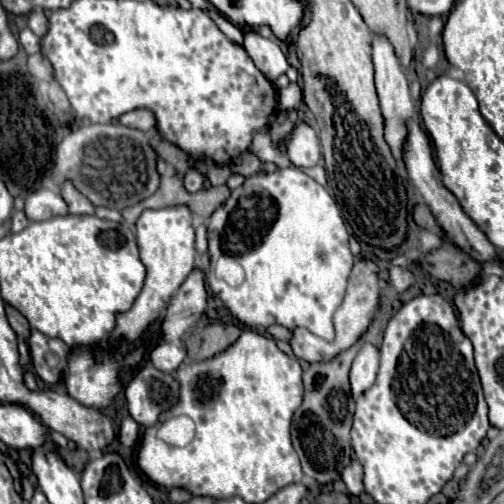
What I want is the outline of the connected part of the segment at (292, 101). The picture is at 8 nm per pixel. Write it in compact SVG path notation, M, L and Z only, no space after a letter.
M289 83L285 89L279 91L279 107L283 109L297 109L303 101L303 91L297 83Z

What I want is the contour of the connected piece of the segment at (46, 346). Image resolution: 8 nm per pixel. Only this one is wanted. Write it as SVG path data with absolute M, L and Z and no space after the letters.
M31 331L29 337L29 355L31 355L31 363L35 373L49 385L59 383L61 375L67 367L67 357L69 357L71 349L59 341L59 339L51 339L39 331Z

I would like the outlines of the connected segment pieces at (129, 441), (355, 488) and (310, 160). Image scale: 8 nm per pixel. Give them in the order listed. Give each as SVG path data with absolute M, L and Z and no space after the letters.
M125 415L119 425L119 441L121 445L133 449L137 445L137 439L139 439L139 425L129 415Z
M351 461L347 469L343 469L341 477L351 495L359 495L363 491L363 467L359 465L359 461Z
M297 125L285 141L285 151L293 165L297 167L315 167L321 159L321 147L317 139L317 131L309 125Z

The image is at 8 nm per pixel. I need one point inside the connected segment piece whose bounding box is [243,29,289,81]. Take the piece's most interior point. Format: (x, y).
(266, 54)

